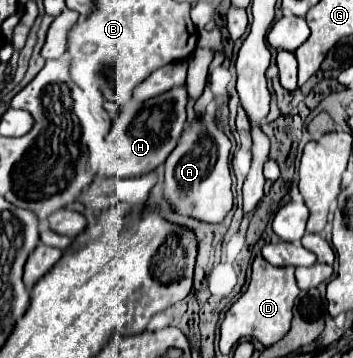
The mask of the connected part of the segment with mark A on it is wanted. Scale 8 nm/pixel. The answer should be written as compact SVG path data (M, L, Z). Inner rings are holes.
M203 116L189 122L175 146L173 154L169 154L165 162L165 198L167 204L181 212L189 214L203 222L221 222L225 214L233 206L231 192L231 168L229 168L231 140L221 130L217 120L205 122Z

